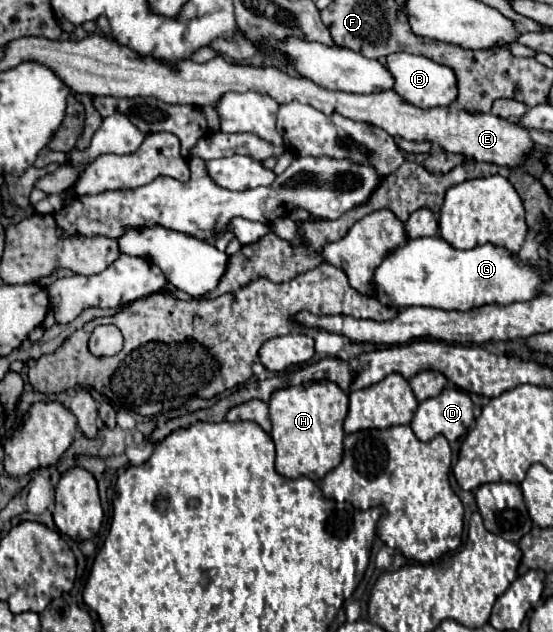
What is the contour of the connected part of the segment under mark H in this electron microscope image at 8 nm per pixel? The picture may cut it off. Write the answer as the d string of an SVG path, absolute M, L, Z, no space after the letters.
M309 381L277 389L269 399L271 437L277 447L275 469L285 477L309 477L319 483L343 455L343 419L347 415L347 393L333 381Z

